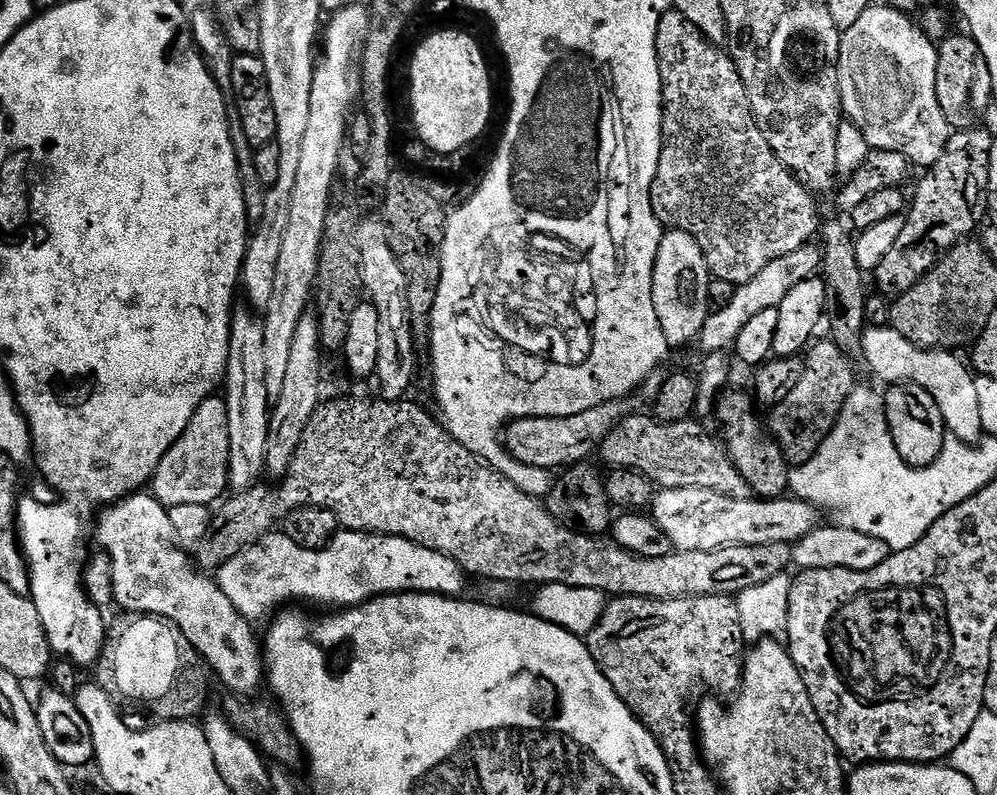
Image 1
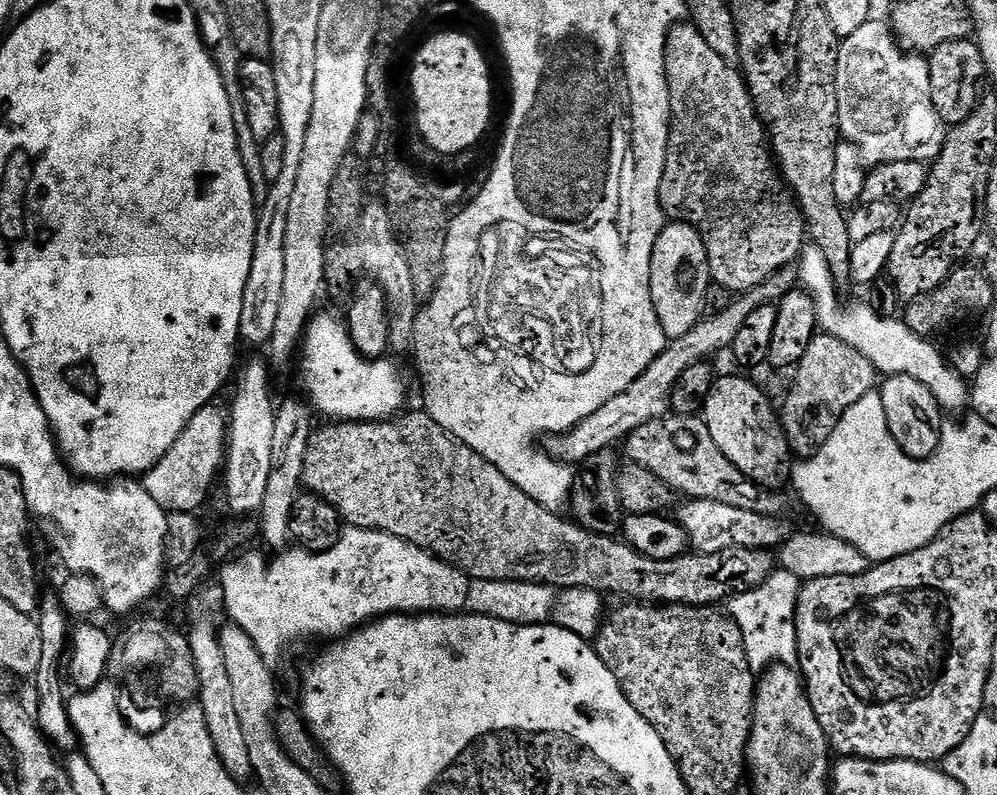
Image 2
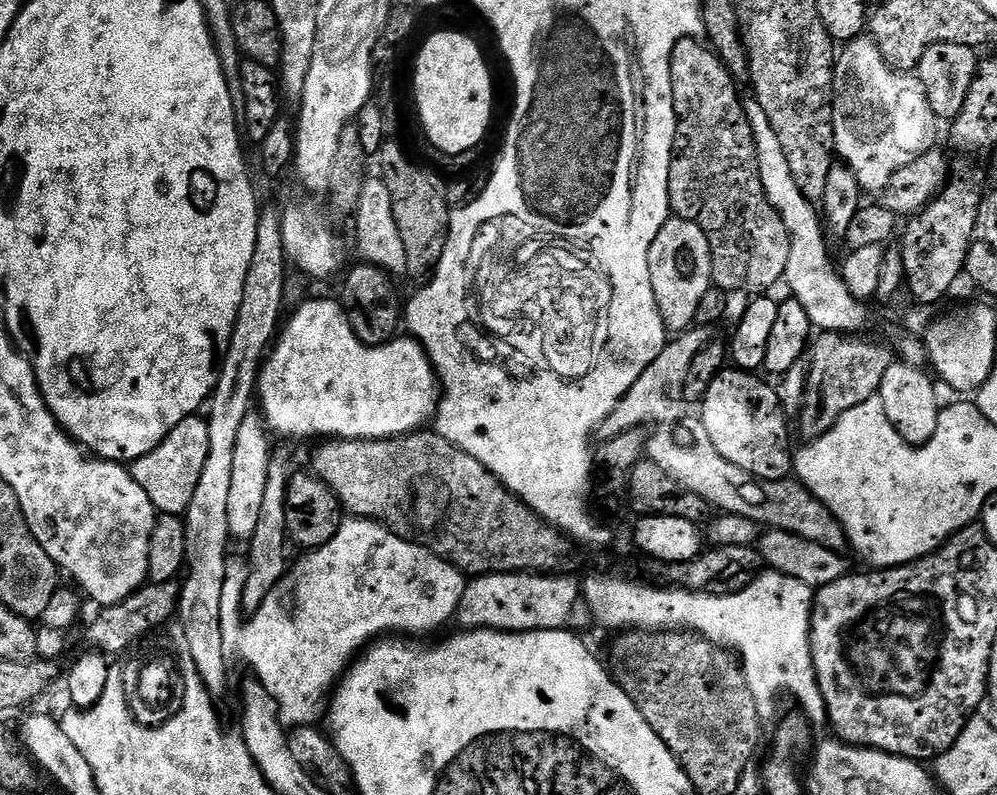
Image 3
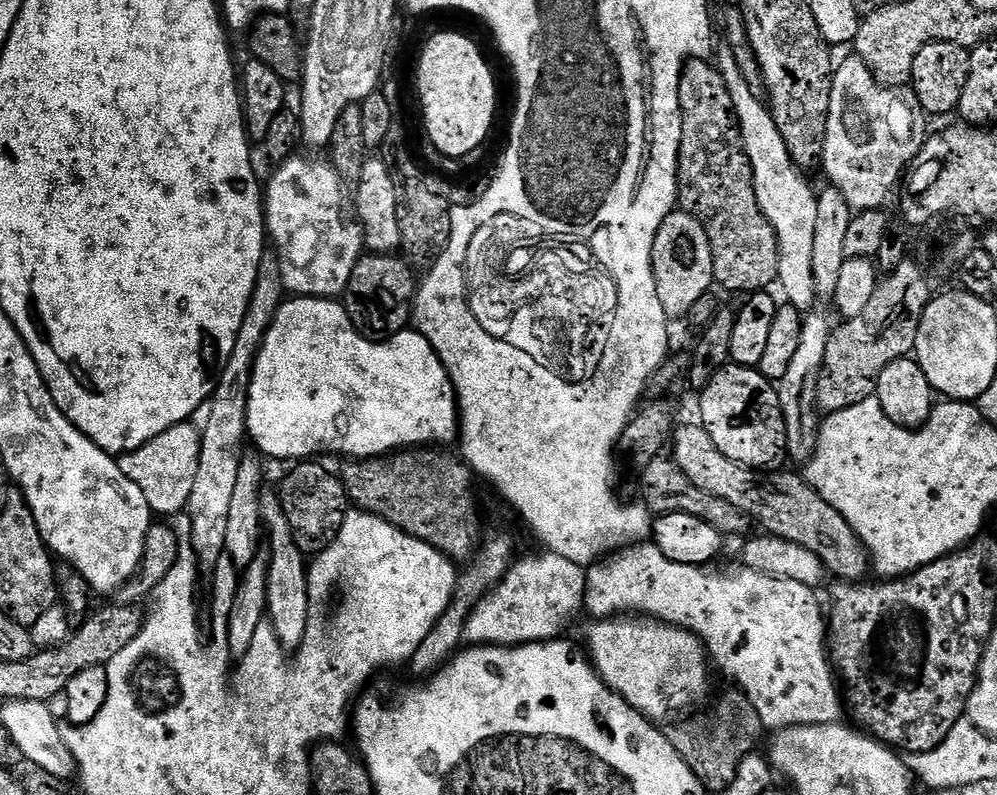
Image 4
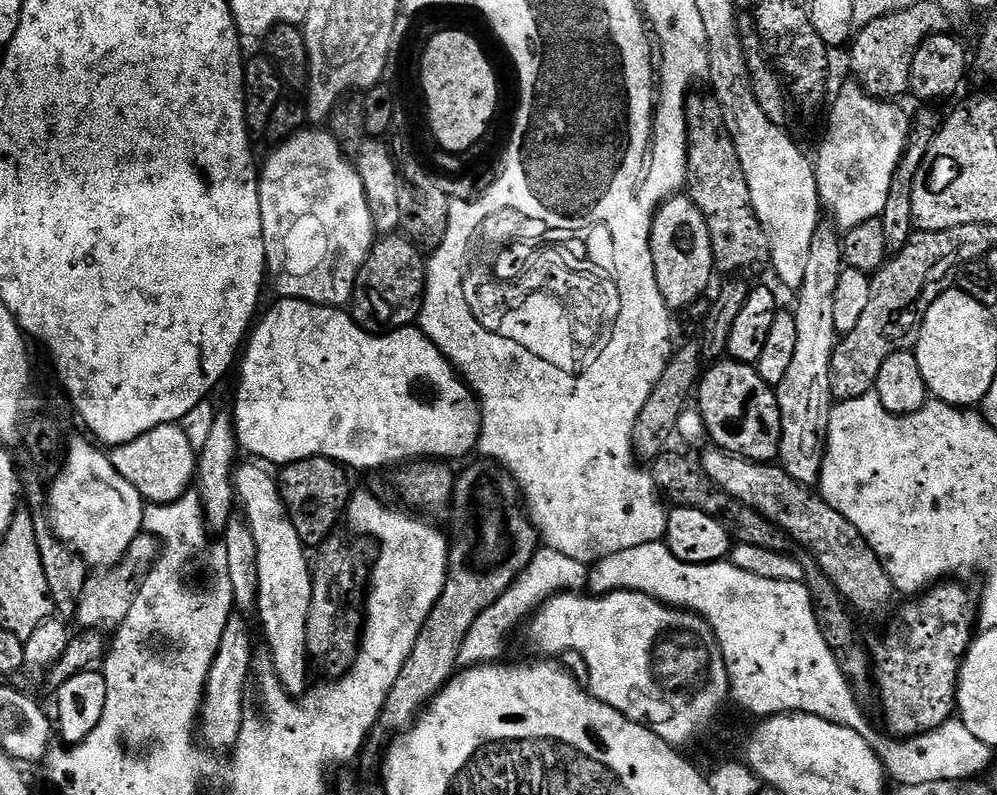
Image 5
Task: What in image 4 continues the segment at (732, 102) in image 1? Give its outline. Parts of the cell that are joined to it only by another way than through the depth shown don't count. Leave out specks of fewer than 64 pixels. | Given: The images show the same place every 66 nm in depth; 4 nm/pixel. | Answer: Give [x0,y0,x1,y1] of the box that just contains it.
[678,58,780,294]

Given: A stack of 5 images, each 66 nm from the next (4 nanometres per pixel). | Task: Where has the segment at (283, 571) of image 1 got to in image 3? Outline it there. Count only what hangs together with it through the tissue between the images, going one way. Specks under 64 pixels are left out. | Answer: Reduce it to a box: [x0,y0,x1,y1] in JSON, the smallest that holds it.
[222,519,468,726]

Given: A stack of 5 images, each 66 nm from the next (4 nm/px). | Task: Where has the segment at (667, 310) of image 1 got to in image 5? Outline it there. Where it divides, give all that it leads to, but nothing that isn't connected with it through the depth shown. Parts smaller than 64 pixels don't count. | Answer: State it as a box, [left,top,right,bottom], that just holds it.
[650,194,714,310]

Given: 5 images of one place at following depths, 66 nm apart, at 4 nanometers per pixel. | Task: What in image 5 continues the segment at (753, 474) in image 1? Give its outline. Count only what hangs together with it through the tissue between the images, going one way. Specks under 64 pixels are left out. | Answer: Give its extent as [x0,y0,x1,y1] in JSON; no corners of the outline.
[698,358,782,464]

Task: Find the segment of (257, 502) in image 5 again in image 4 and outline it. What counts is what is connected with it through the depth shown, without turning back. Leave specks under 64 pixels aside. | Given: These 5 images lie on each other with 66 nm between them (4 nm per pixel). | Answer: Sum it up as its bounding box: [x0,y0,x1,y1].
[260,491,309,650]

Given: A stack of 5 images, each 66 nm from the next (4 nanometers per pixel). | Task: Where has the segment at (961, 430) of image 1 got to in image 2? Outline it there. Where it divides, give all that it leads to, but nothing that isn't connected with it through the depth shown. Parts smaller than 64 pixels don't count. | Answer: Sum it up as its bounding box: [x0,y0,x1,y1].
[798,242,969,413]

